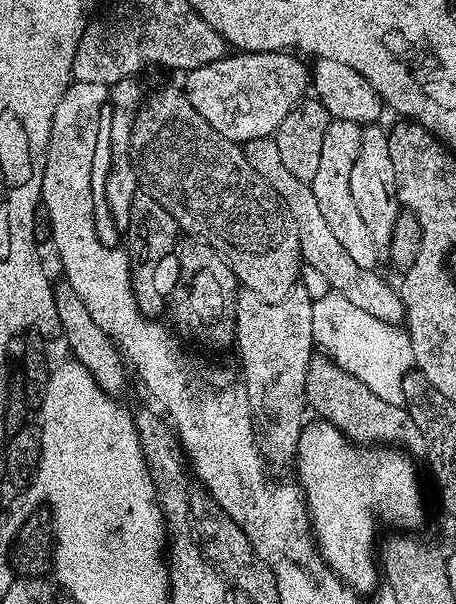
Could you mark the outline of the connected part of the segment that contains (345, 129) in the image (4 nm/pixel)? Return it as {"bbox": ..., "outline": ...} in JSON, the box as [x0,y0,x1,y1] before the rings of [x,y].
{"bbox":[313,120,379,269],"outline":[[[330,120],[327,131],[323,135],[323,147],[319,151],[319,168],[315,171],[313,180],[313,194],[315,203],[319,203],[319,212],[331,227],[335,239],[351,255],[355,263],[364,269],[376,266],[379,250],[371,239],[371,231],[367,231],[364,223],[355,219],[353,200],[351,199],[351,167],[355,167],[355,155],[359,155],[362,126],[355,121]]]}

